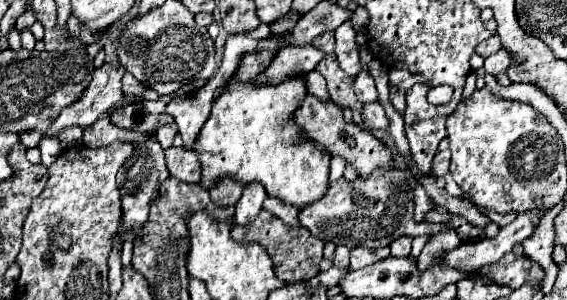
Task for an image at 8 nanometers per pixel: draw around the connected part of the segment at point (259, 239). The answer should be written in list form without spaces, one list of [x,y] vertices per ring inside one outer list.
[[[262,209],[258,219],[254,223],[250,223],[250,225],[234,225],[232,237],[236,241],[240,241],[240,243],[246,243],[246,241],[260,243],[268,251],[268,255],[272,259],[272,269],[274,269],[274,273],[278,275],[280,281],[286,281],[286,283],[292,283],[292,281],[310,281],[314,275],[320,273],[318,265],[322,261],[324,243],[318,237],[314,237],[308,229],[302,229],[300,225],[298,227],[284,225],[270,211]]]

